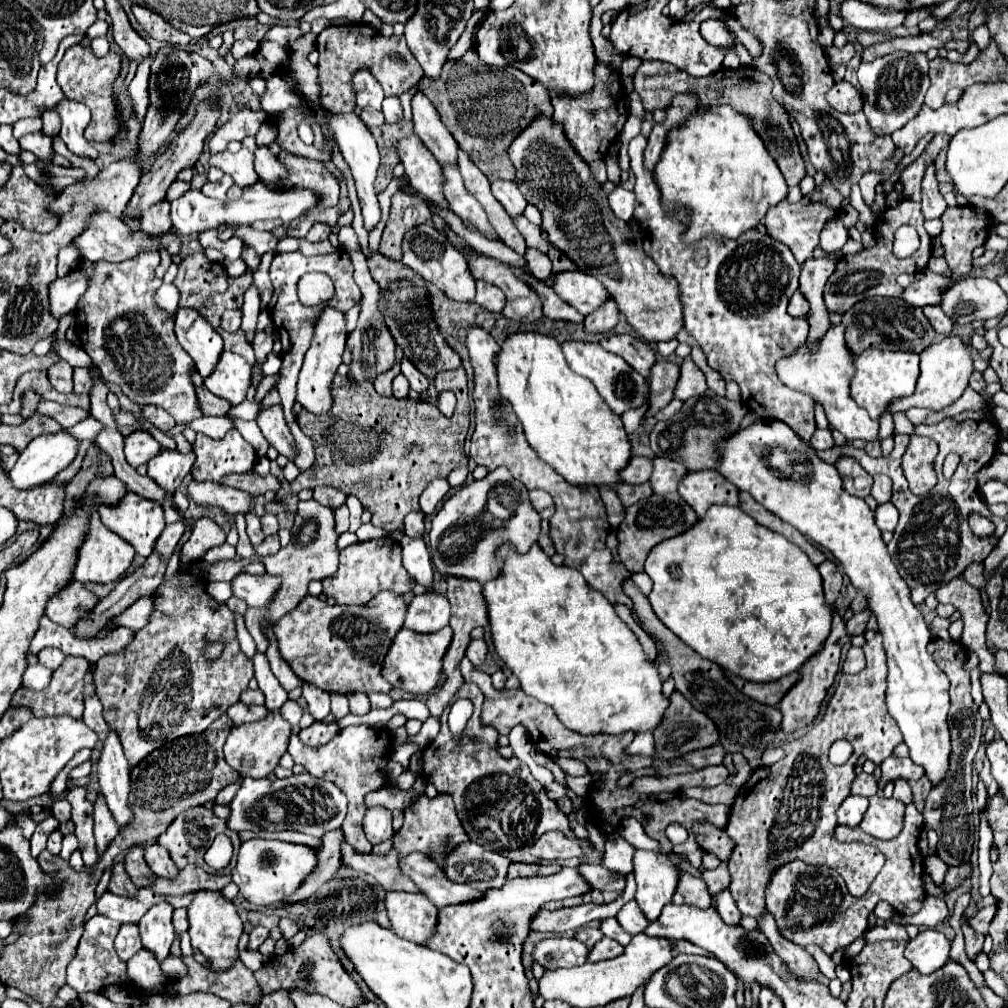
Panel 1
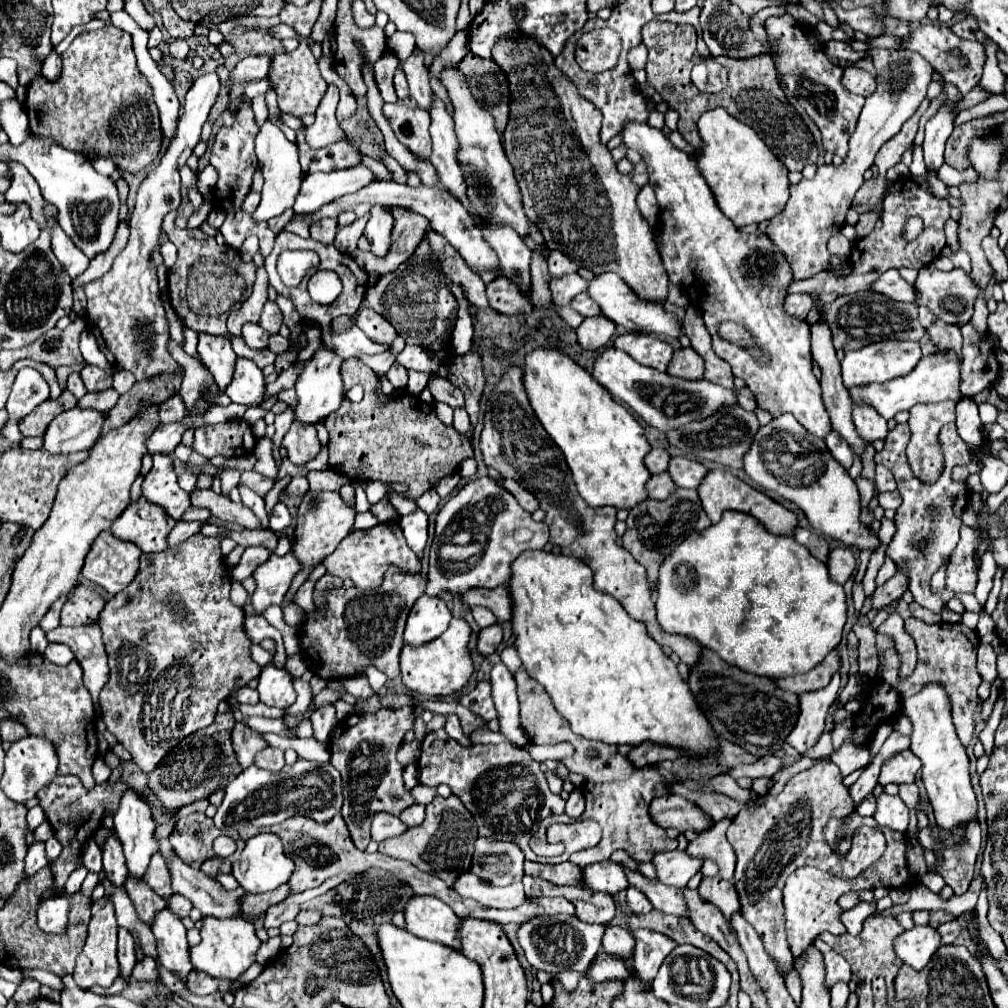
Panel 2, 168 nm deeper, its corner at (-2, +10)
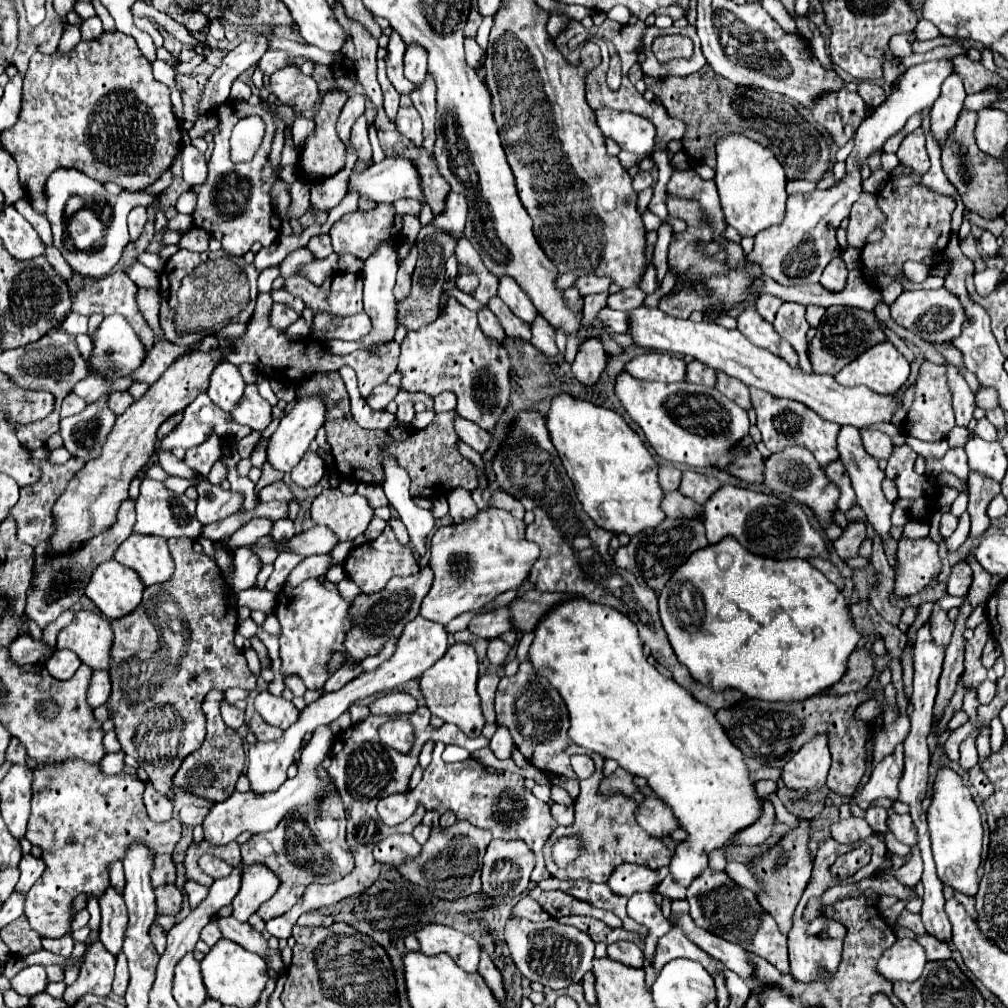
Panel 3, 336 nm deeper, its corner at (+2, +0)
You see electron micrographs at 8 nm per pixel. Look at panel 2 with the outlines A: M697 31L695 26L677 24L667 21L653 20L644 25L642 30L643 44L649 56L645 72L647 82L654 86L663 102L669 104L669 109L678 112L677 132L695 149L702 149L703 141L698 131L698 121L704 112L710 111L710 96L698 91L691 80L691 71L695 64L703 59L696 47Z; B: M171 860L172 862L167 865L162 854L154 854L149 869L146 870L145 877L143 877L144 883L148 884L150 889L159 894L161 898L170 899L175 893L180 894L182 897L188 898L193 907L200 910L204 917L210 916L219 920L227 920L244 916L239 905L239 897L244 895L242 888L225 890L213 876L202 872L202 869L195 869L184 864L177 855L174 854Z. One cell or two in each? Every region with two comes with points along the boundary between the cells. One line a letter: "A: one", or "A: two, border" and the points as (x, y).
A: one
B: two, border (169, 865), (171, 885), (175, 892)

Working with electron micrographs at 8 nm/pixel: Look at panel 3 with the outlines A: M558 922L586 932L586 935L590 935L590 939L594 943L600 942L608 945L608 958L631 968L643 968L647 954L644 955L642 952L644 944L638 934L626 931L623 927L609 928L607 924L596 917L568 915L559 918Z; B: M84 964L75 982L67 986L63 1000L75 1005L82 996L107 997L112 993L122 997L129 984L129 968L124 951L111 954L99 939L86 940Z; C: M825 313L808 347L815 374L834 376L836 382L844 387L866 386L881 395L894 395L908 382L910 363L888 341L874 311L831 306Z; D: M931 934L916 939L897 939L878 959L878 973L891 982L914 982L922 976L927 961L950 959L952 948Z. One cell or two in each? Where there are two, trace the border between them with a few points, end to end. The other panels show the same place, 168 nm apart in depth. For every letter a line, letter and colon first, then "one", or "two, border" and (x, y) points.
A: two, border (641, 943), (618, 940), (607, 944)
B: two, border (116, 955), (114, 974), (110, 987), (111, 991)
C: two, border (887, 341), (881, 341), (868, 347), (844, 365), (835, 374), (835, 377)
D: two, border (914, 939), (925, 950), (925, 958), (927, 960)

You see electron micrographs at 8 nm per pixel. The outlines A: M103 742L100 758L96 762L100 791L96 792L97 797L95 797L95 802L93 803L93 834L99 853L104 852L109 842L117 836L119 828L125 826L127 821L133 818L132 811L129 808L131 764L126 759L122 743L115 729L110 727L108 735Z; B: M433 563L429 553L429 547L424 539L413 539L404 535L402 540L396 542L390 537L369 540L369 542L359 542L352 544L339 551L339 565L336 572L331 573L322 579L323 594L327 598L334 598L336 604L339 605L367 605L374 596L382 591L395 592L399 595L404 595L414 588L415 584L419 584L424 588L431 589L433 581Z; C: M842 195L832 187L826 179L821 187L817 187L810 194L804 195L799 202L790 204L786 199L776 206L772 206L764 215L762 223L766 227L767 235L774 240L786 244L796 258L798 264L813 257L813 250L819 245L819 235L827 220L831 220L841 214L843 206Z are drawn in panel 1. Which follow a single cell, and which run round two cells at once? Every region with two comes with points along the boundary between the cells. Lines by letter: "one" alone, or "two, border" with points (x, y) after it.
A: two, border (99, 792), (103, 795), (107, 807), (113, 815), (113, 819), (120, 827)
B: two, border (399, 543), (401, 564), (415, 583)
C: one

